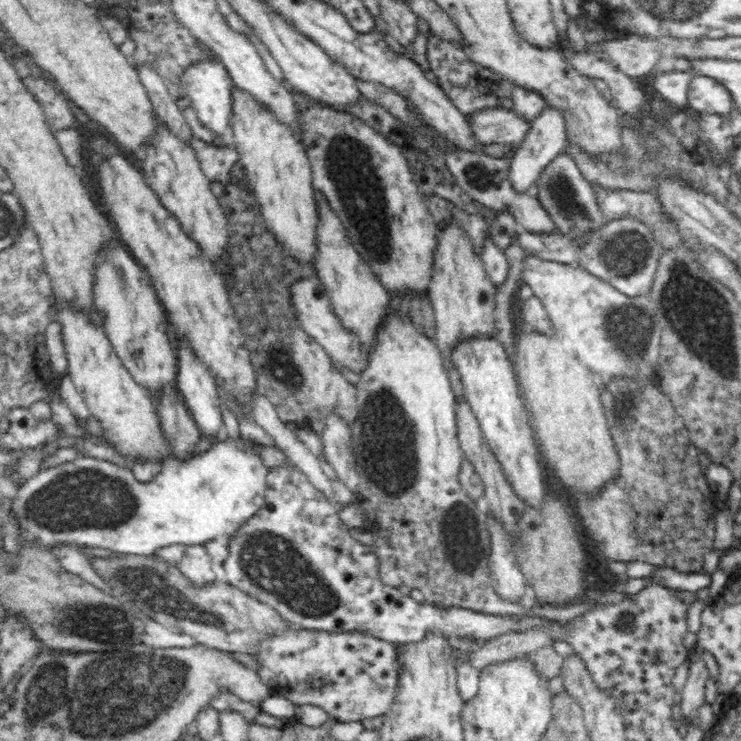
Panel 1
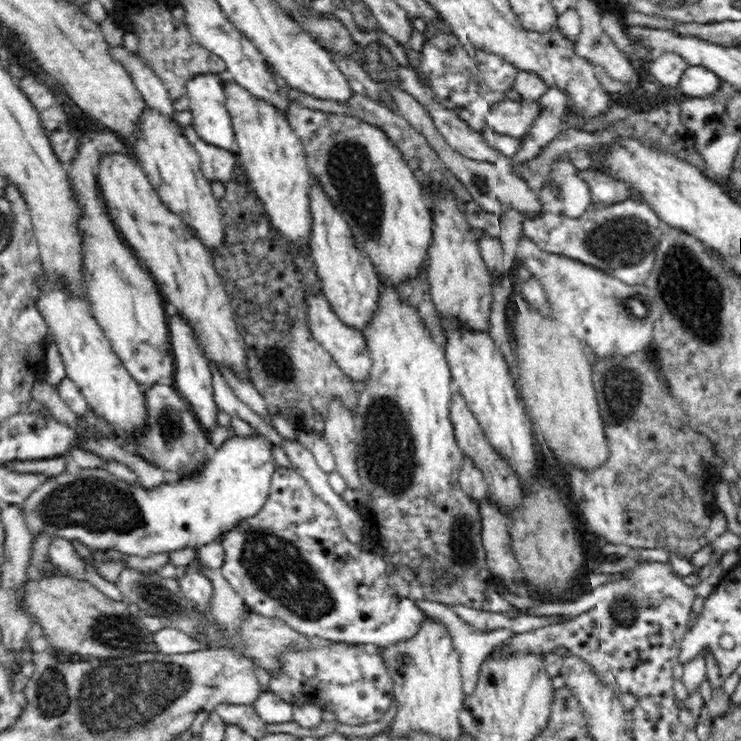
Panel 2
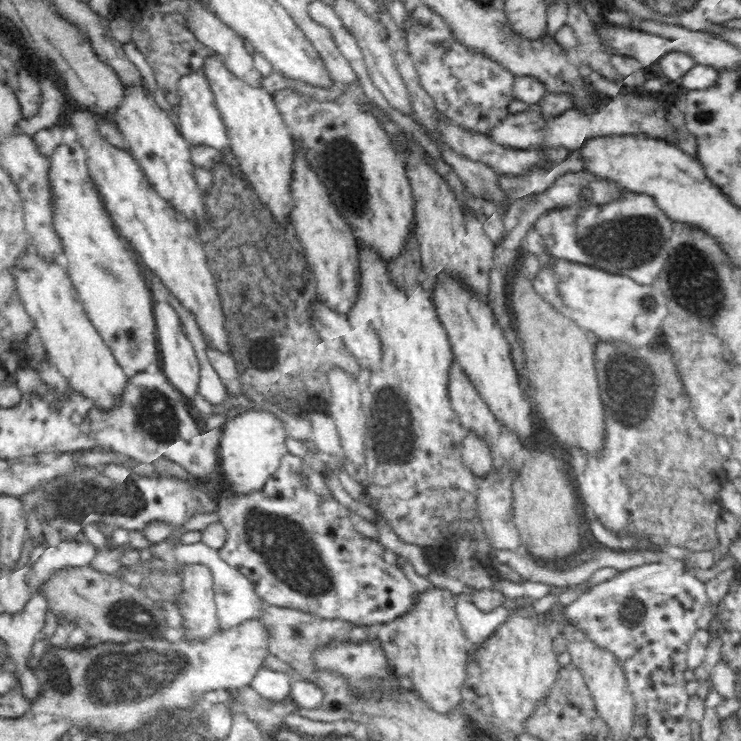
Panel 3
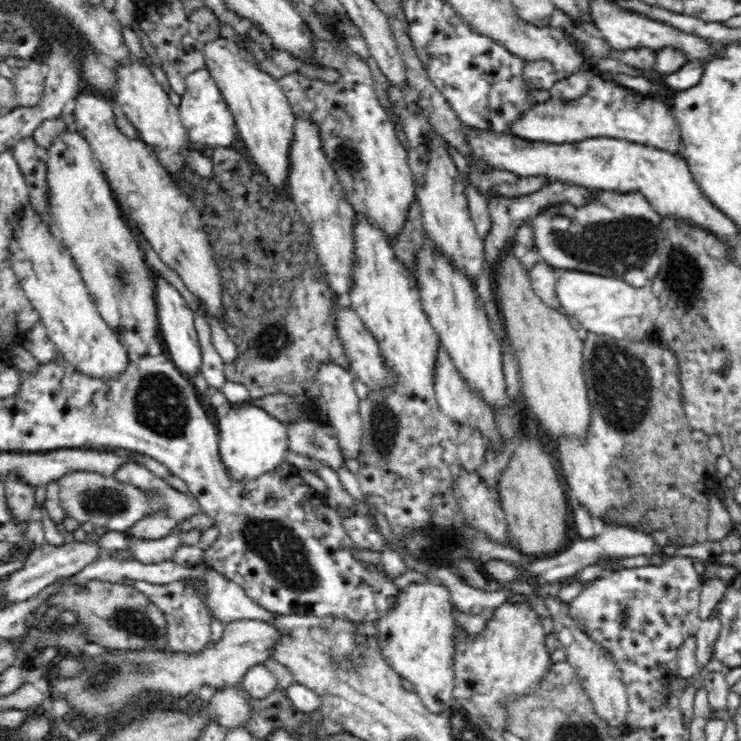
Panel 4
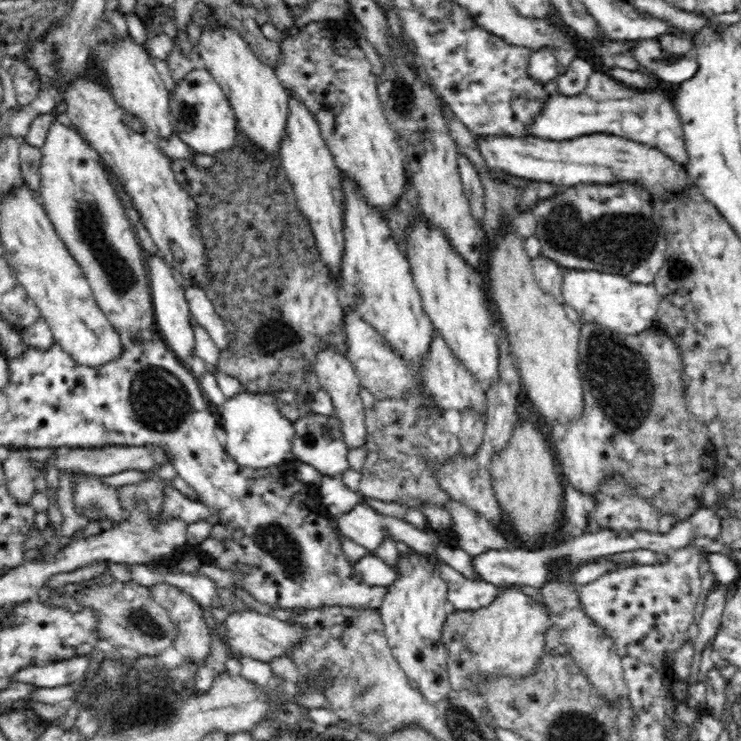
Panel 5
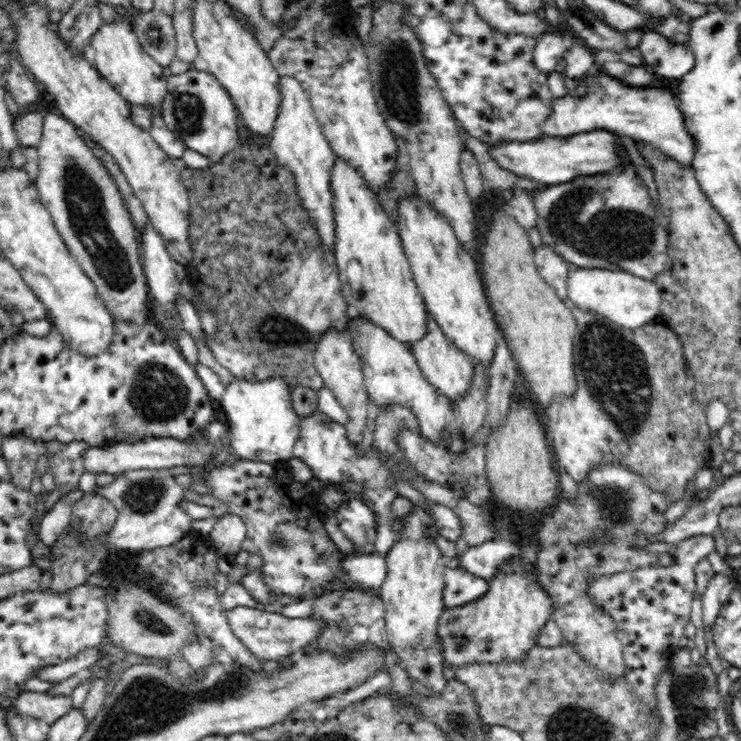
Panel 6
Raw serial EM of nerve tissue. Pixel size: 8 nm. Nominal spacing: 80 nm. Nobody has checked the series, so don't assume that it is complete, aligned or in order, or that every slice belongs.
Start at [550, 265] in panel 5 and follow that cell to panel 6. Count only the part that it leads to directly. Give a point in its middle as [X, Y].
[554, 271]

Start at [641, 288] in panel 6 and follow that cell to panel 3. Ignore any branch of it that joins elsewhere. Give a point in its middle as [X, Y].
[617, 309]

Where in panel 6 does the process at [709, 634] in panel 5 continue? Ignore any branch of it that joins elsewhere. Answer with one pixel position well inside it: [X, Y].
[720, 588]

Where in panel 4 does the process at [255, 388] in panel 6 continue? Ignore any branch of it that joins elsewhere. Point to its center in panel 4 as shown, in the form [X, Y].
[252, 443]

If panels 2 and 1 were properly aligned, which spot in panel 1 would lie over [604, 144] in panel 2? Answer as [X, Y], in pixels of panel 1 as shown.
[606, 153]

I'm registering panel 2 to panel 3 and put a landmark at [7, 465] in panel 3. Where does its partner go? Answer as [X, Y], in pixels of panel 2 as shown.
[16, 468]

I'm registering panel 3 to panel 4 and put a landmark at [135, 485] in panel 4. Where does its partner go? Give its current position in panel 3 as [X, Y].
[142, 479]

